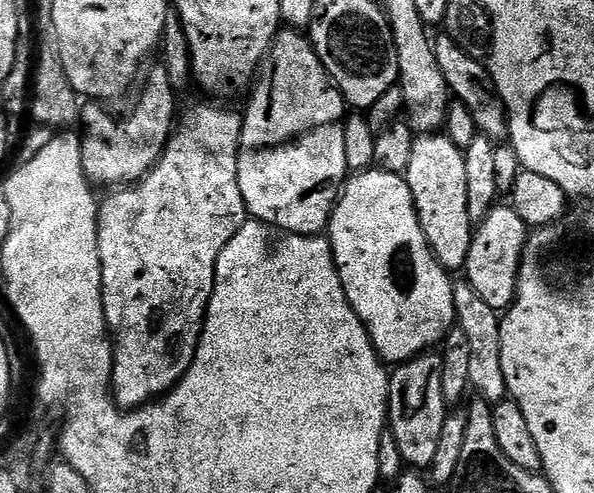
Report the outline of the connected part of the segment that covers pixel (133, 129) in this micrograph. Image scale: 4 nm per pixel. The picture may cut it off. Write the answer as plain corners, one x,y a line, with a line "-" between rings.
158,65
147,73
138,104
123,119
117,119
106,108
109,106
98,101
87,102
81,108
82,164
91,184
133,185
156,166
176,130
176,116
179,111
178,99
174,95
177,95
176,88
172,85
165,66

